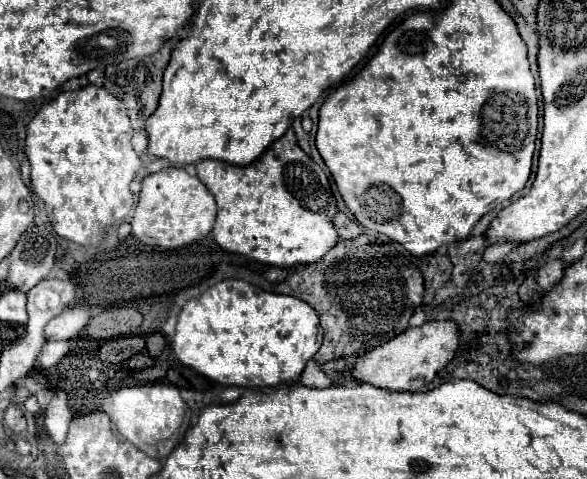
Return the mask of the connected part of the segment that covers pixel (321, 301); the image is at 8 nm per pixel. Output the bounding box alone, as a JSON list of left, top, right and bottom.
[257,234,423,366]

